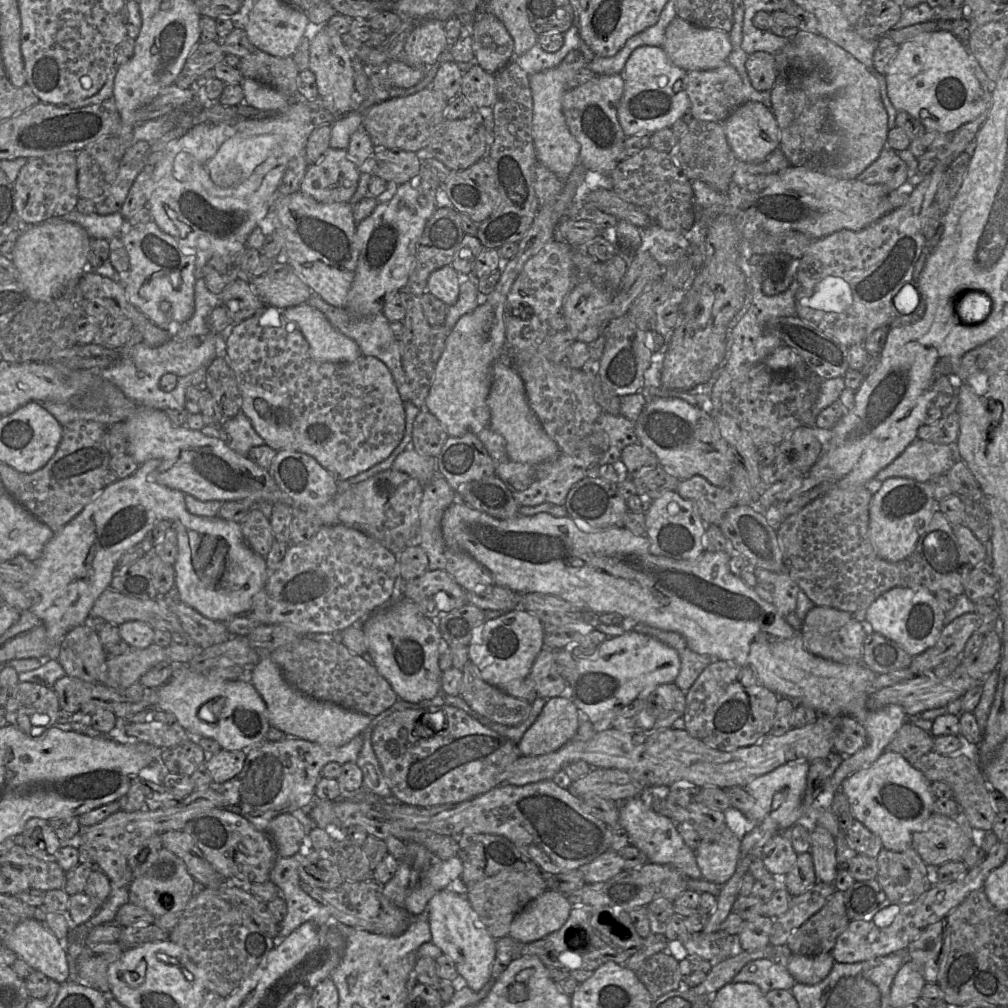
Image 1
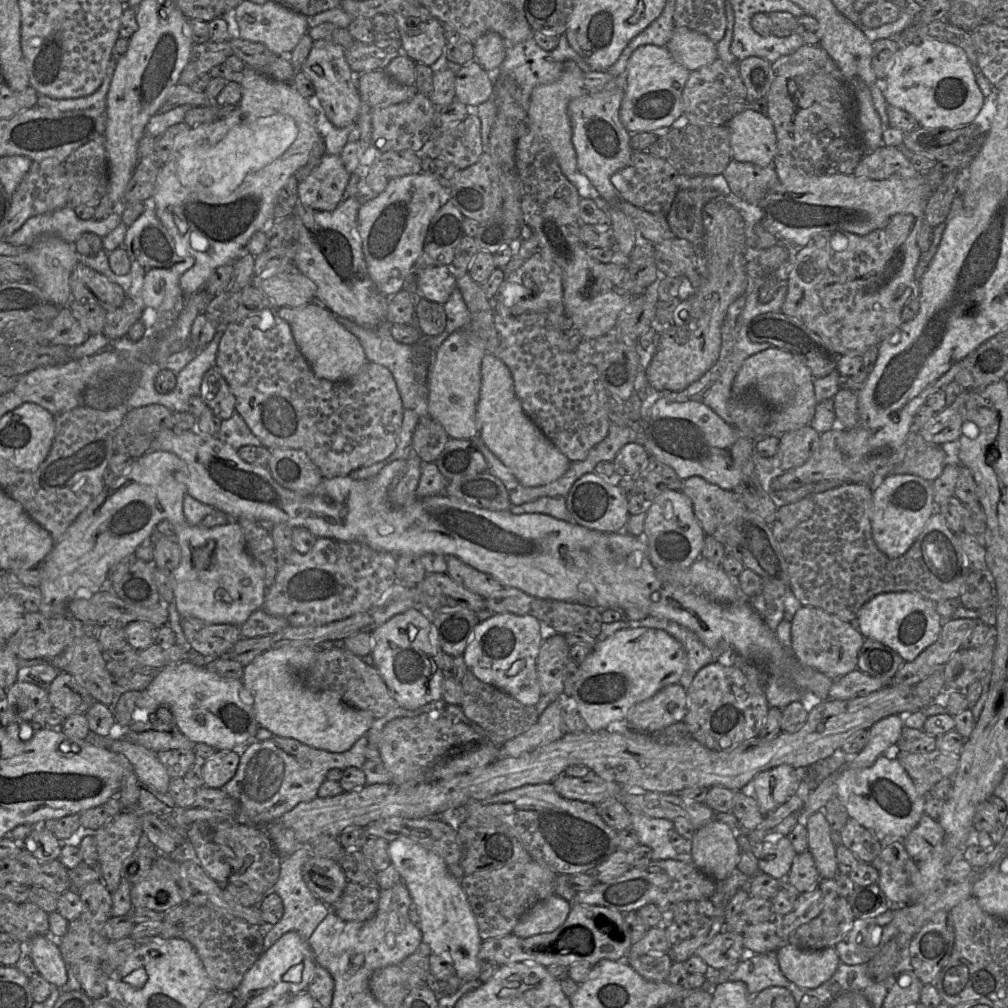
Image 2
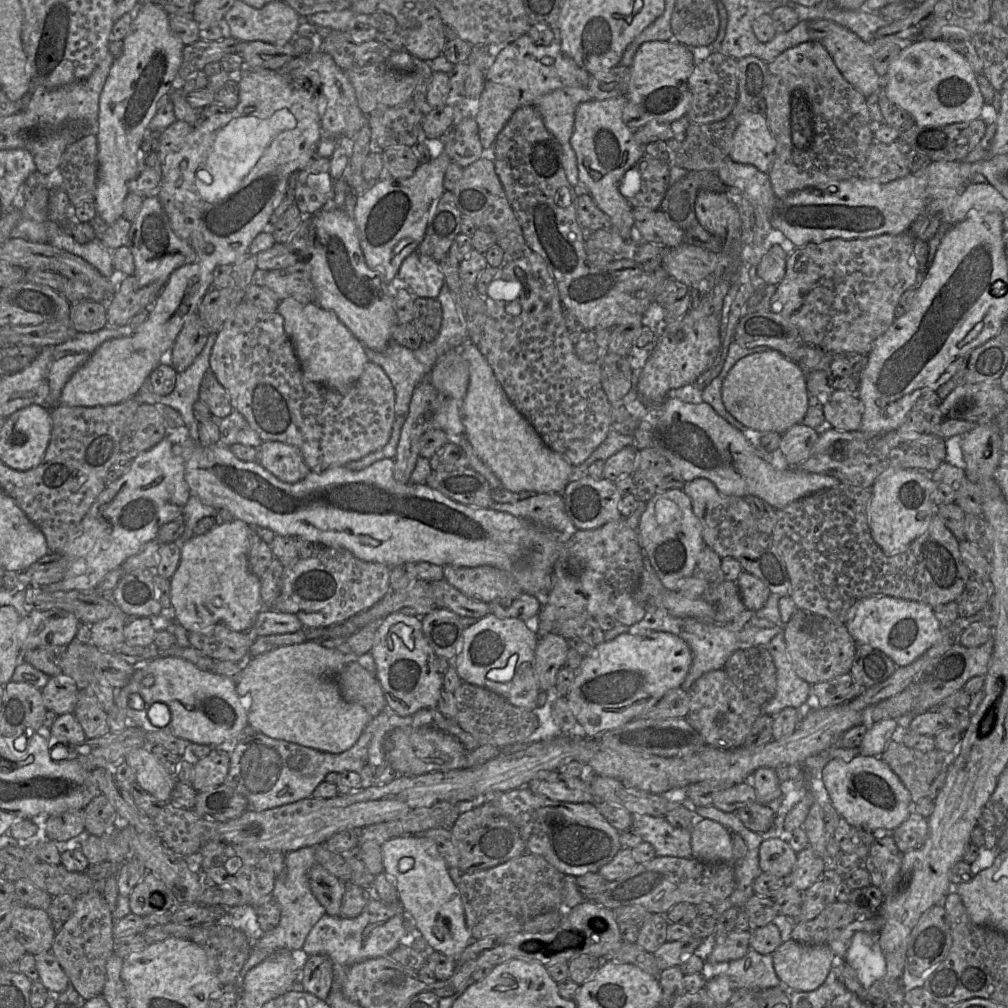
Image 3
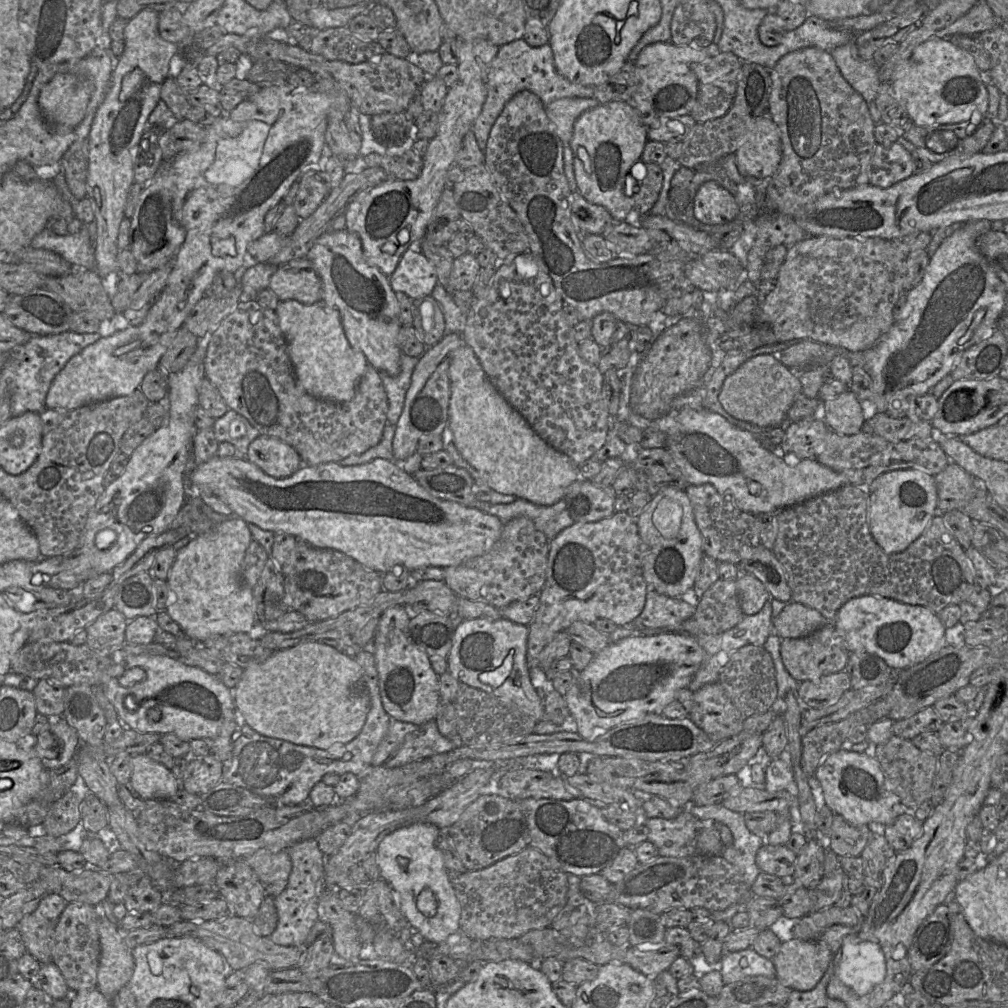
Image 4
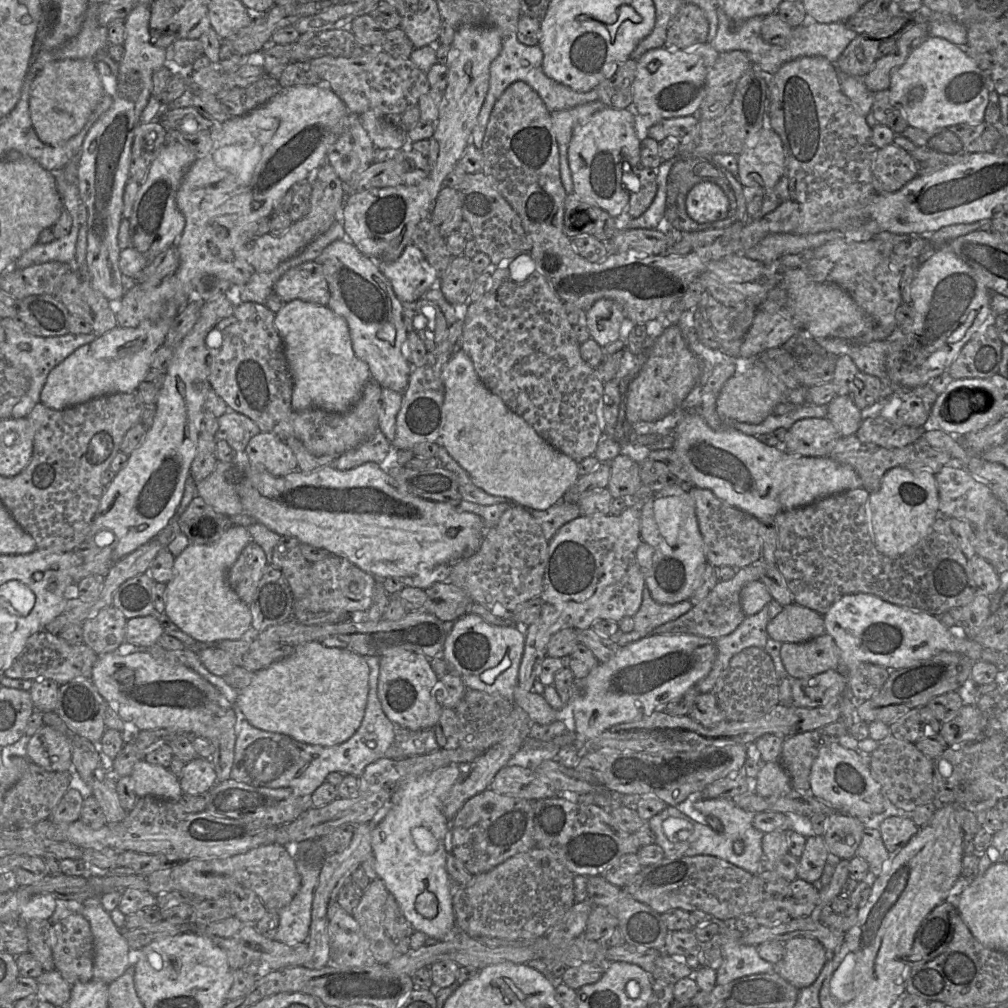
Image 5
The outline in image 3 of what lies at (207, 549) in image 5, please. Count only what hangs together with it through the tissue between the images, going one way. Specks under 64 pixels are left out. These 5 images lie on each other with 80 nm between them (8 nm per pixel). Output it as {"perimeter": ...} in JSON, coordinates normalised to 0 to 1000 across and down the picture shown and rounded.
{"perimeter":[[[237,515],[218,517],[205,529],[192,531],[179,542],[179,559],[169,574],[168,608],[187,627],[204,626],[216,619],[244,627],[262,604],[258,592],[259,573],[247,563],[247,524]]]}

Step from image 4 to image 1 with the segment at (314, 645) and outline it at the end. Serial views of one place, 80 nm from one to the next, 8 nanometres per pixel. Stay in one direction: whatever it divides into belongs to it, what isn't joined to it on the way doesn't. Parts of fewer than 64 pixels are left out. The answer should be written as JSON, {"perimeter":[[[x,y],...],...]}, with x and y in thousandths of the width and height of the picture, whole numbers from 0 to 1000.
{"perimeter":[[[260,650],[249,662],[249,678],[264,698],[268,720],[285,730],[336,741],[358,729],[369,714],[366,709],[328,696],[314,694],[297,687],[282,674],[277,662],[266,650]]]}

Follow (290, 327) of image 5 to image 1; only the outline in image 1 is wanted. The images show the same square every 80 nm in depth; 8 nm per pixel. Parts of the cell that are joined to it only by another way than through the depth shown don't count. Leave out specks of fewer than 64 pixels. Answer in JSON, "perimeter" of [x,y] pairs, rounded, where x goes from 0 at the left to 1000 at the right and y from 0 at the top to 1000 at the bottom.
{"perimeter":[[[308,302],[284,306],[281,312],[295,321],[313,356],[330,360],[350,359],[359,352],[349,336],[330,324],[319,310]]]}

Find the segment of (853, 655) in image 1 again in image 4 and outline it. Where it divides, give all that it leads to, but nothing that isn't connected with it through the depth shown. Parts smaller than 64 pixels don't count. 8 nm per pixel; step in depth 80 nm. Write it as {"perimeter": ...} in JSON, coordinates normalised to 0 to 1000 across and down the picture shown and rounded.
{"perimeter":[[[824,617],[800,632],[775,635],[777,658],[784,670],[792,677],[806,676],[815,671],[839,666],[843,649],[836,632]]]}

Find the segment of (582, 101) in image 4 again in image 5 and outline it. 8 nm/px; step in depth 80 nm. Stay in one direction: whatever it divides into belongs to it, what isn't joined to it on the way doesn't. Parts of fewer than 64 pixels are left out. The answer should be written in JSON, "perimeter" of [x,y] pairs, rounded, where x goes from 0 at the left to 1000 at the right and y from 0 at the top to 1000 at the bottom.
{"perimeter":[[[595,99],[583,101],[565,108],[548,110],[549,129],[555,144],[556,175],[563,192],[569,190],[568,179],[563,159],[563,147],[570,127],[581,121],[591,111],[602,105]]]}

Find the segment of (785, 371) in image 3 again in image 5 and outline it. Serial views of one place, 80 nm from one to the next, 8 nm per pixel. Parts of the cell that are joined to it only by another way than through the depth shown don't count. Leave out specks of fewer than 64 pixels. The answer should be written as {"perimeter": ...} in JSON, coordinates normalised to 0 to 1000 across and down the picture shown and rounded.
{"perimeter":[[[730,355],[730,369],[716,384],[711,395],[710,407],[714,415],[723,415],[743,421],[753,421],[767,411],[769,404],[782,394],[780,383],[757,361],[747,360],[747,356]]]}

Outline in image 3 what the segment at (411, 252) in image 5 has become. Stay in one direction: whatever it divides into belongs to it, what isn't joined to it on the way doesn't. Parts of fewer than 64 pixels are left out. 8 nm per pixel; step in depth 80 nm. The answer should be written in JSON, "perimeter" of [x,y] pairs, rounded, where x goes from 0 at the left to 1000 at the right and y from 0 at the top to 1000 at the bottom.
{"perimeter":[[[411,249],[399,260],[394,276],[411,295],[434,297],[441,282],[436,260]]]}

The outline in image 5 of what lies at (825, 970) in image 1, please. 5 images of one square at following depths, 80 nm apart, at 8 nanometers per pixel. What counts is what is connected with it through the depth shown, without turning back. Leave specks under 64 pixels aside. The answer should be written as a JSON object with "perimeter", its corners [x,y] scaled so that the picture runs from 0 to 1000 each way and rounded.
{"perimeter":[[[790,930],[779,937],[770,964],[792,981],[806,977],[820,954],[816,938],[807,931]]]}

